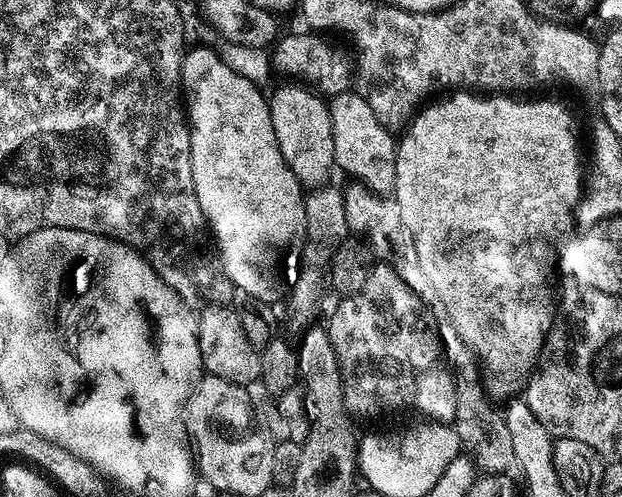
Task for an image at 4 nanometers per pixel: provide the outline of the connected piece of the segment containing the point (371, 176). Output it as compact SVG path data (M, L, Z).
M357 91L335 93L329 98L330 127L334 144L334 163L357 182L380 194L393 194L396 183L396 137L382 126L380 119Z

